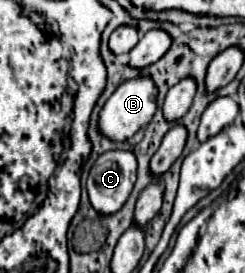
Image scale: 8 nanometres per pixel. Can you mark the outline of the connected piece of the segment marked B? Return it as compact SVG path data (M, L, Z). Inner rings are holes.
M136 78L120 84L104 104L98 118L98 132L114 142L130 140L140 128L146 128L156 112L156 86L150 78Z

